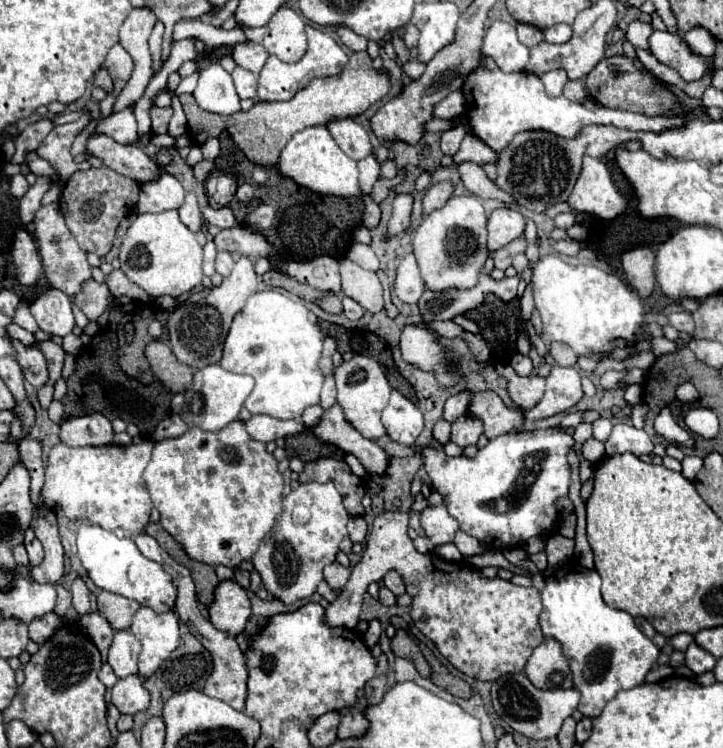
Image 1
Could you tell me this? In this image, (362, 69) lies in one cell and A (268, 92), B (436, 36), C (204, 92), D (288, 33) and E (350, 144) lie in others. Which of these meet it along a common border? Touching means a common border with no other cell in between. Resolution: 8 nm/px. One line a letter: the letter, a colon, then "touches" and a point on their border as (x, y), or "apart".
A: touches (305, 86)
B: apart
C: touches (209, 111)
D: apart
E: touches (338, 117)

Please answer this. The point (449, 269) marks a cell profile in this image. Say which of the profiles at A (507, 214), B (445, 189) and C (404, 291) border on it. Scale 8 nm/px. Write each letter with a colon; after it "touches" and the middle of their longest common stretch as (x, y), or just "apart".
A: touches (487, 232)
B: touches (440, 206)
C: touches (418, 269)

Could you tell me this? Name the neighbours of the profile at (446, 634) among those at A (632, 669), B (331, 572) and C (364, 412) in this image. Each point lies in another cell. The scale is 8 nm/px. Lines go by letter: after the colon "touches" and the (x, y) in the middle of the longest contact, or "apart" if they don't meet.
A: touches (539, 615)
B: touches (347, 580)
C: apart

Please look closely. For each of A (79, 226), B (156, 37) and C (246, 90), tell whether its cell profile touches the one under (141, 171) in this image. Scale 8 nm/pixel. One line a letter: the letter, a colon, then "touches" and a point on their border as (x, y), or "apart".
A: touches (121, 174)
B: apart
C: apart

